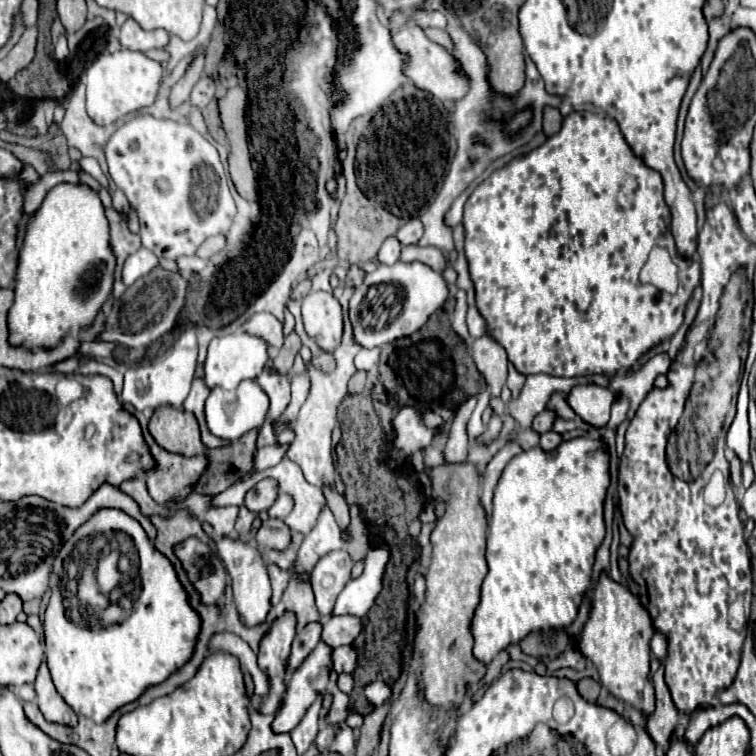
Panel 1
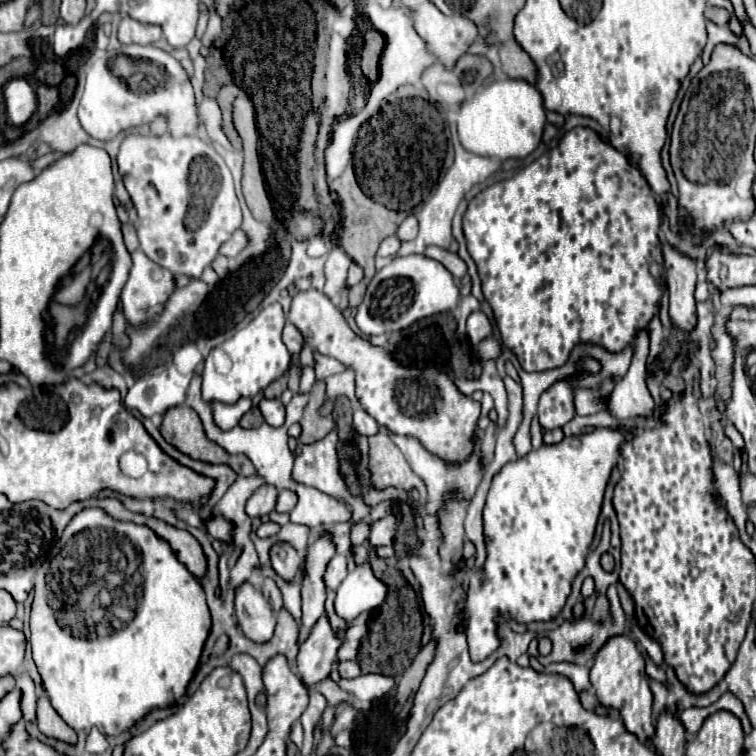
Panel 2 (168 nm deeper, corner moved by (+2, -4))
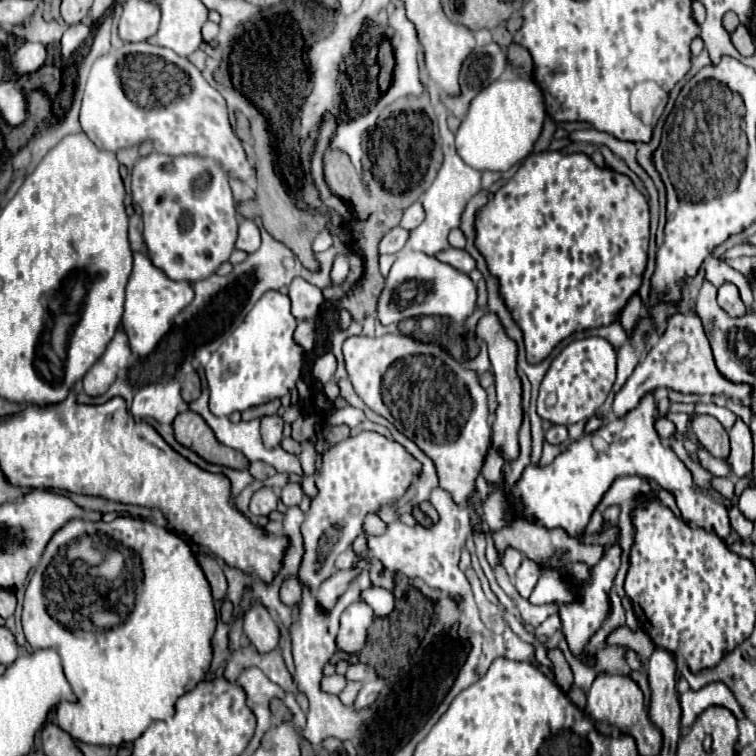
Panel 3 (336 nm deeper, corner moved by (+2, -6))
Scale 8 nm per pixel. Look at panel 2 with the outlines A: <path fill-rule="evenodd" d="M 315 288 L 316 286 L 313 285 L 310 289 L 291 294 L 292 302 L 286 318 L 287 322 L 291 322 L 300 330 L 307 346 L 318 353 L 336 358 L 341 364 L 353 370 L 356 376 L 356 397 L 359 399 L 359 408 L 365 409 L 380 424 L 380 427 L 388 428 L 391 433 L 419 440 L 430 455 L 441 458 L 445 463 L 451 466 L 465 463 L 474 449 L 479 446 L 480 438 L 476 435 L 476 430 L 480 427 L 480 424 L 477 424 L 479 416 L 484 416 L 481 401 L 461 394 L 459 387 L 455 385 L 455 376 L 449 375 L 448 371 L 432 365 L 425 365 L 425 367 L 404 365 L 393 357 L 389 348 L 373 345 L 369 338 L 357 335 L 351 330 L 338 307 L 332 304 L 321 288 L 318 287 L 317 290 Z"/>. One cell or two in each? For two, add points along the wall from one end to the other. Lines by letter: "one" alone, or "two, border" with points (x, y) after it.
A: one

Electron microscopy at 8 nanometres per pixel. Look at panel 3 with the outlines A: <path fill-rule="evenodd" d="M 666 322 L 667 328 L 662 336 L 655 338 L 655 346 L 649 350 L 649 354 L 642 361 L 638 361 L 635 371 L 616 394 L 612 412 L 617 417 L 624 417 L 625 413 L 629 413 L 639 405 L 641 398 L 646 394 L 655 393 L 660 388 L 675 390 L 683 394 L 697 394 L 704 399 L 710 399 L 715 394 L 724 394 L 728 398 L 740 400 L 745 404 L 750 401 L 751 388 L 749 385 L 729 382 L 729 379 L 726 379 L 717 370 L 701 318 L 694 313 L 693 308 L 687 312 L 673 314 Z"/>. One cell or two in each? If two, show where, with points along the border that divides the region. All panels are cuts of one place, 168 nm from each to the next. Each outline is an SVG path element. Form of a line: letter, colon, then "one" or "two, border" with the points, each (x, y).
A: one

